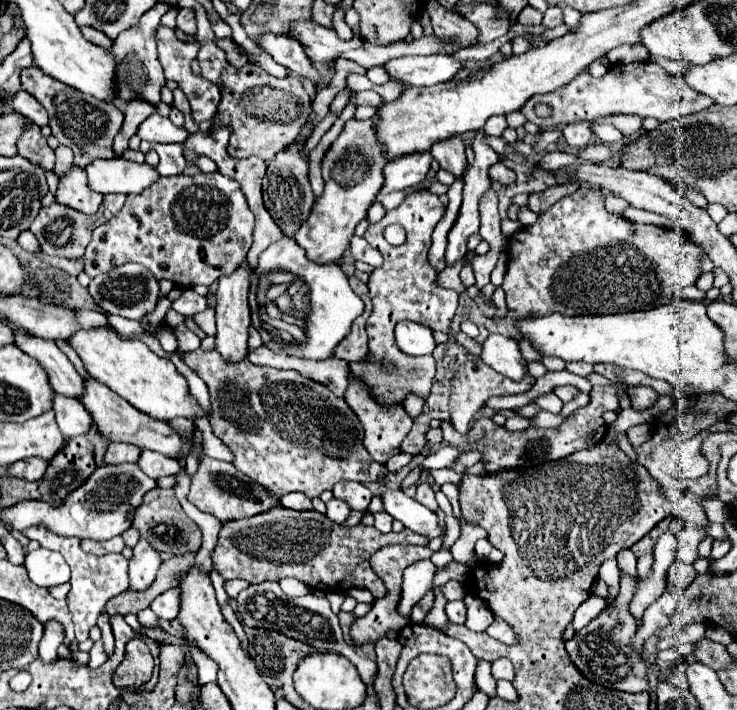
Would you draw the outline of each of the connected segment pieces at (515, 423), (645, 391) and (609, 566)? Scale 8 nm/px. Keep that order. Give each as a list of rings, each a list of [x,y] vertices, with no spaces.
[[[524,417],[508,418],[503,425],[508,431],[522,431],[529,428],[529,426],[531,426],[530,420]]]
[[[643,385],[629,387],[629,399],[635,409],[649,409],[657,401],[657,397],[659,393],[653,391],[651,387],[643,387]]]
[[[607,559],[607,561],[601,563],[599,579],[603,579],[609,585],[609,589],[613,591],[613,593],[609,593],[609,597],[615,597],[617,591],[619,591],[619,569],[617,569],[615,559]]]

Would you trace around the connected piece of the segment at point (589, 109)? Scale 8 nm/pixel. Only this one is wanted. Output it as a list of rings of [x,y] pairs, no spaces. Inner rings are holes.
[[[643,61],[643,63],[629,63],[629,65],[611,65],[607,75],[601,79],[595,79],[587,71],[583,71],[565,87],[549,95],[535,95],[533,99],[529,99],[529,103],[525,103],[521,113],[541,129],[555,129],[555,127],[565,127],[565,123],[573,123],[573,119],[595,121],[599,117],[613,115],[613,113],[635,113],[641,117],[655,117],[657,121],[671,121],[683,115],[703,111],[711,105],[713,99],[701,95],[699,91],[693,91],[685,83],[685,79],[669,75],[663,67],[659,67],[653,61]],[[541,103],[553,109],[549,117],[539,117],[535,113],[535,107]]]

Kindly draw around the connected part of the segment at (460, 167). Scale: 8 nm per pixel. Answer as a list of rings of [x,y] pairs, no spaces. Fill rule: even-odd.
[[[457,135],[447,137],[443,141],[437,141],[431,147],[433,159],[437,159],[443,169],[455,173],[455,177],[461,177],[465,173],[465,167],[467,167],[467,159],[465,159],[463,151],[465,151],[463,139]]]

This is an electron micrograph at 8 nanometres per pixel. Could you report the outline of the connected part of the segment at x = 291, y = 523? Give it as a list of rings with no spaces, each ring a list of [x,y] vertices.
[[[277,507],[263,515],[225,523],[211,559],[213,569],[223,579],[263,583],[279,581],[283,577],[297,577],[307,587],[321,589],[325,593],[345,593],[347,589],[363,587],[369,589],[375,599],[379,599],[385,595],[385,585],[381,585],[373,573],[369,559],[377,549],[395,543],[427,545],[427,539],[409,529],[403,529],[401,533],[381,533],[375,527],[365,527],[361,523],[355,527],[341,527],[317,511],[293,511]]]

